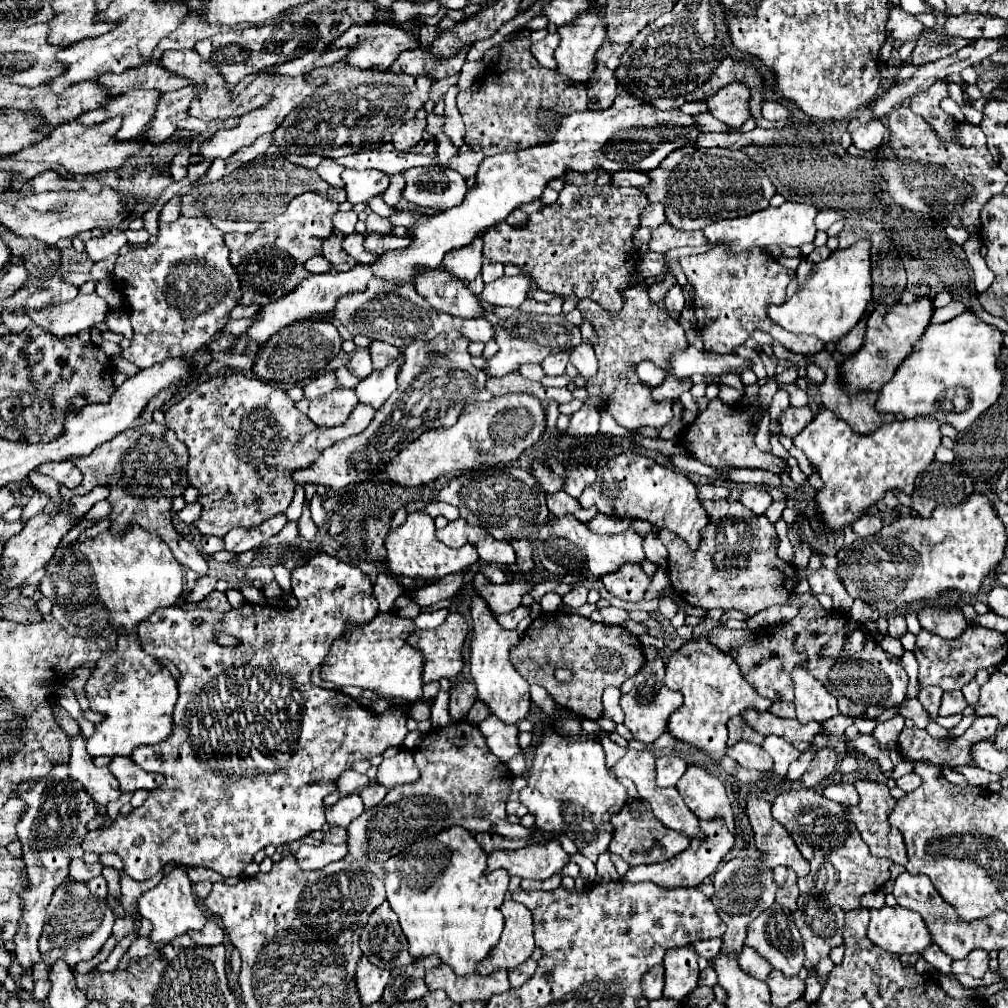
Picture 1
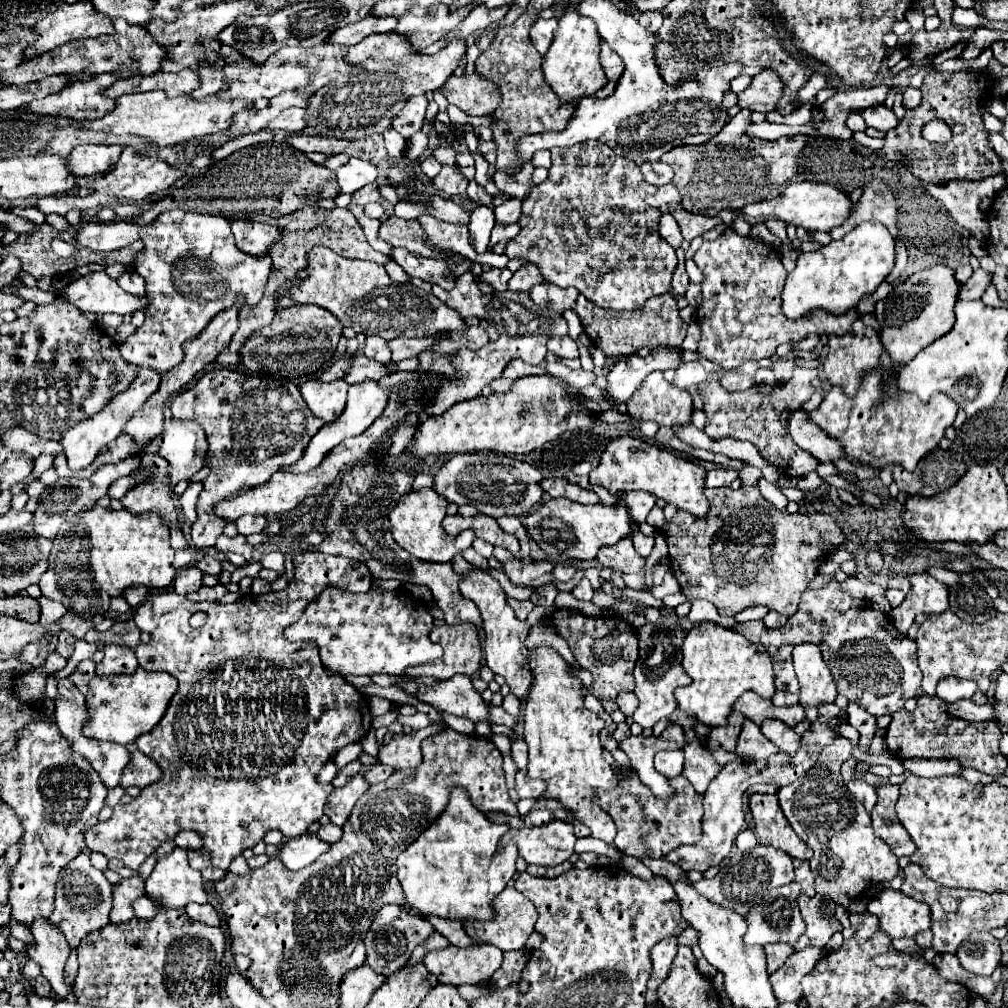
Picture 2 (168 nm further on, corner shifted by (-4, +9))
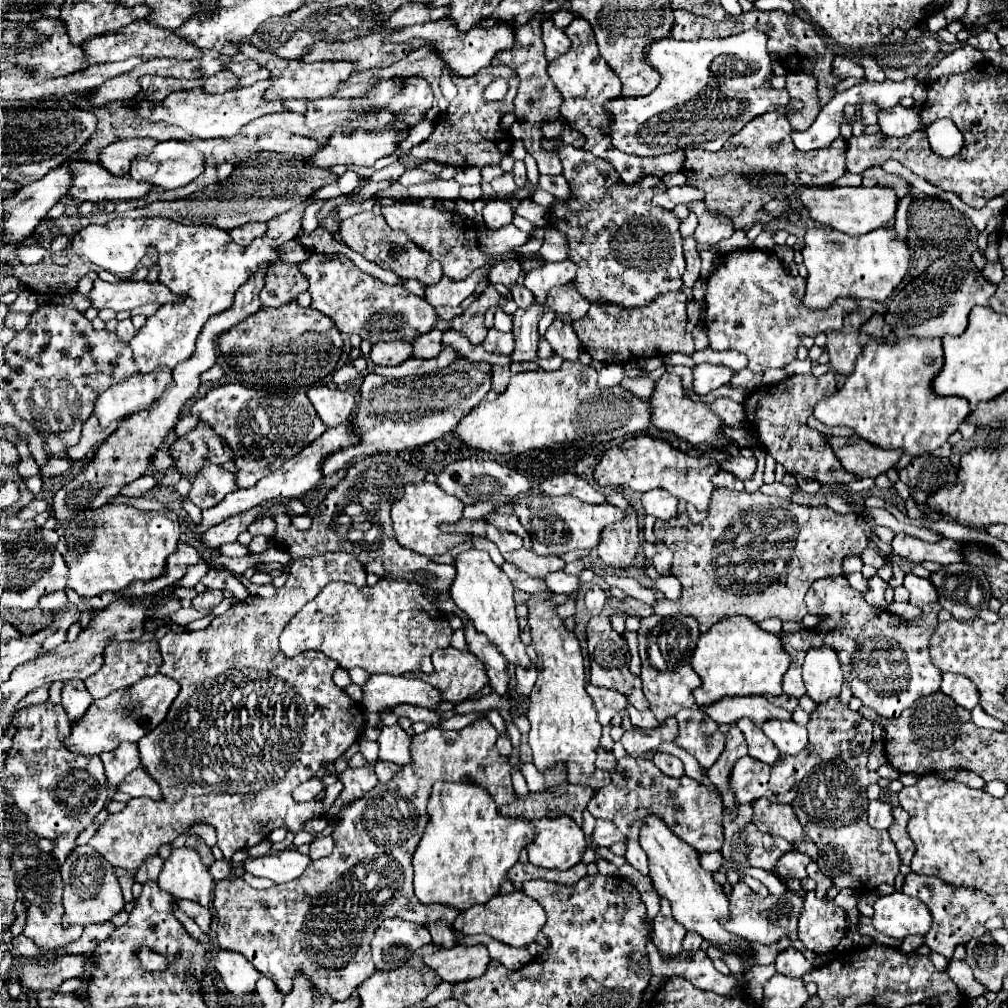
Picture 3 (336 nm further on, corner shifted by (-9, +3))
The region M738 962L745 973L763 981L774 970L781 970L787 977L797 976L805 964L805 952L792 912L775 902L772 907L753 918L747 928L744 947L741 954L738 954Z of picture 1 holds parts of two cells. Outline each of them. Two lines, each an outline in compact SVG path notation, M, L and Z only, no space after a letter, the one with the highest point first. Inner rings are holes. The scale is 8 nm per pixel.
M776 902L749 922L744 946L753 947L764 960L769 961L774 970L781 970L787 977L797 976L805 964L802 938L793 920L792 912Z
M744 946L741 954L738 954L738 962L745 973L749 973L749 975L759 980L766 981L769 974L774 971L774 967L770 965L769 961L764 960L763 956L753 947Z

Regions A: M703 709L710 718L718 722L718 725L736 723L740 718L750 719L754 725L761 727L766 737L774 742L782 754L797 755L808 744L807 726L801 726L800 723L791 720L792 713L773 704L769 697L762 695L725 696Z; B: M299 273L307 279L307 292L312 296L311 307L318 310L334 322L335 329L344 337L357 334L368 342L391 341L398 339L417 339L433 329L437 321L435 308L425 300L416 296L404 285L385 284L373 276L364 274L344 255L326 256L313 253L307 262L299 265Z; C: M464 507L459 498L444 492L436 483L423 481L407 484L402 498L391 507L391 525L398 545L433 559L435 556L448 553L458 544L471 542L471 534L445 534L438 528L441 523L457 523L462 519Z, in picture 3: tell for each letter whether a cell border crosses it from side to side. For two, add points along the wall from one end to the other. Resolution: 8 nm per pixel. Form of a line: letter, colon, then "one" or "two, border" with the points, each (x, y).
A: two, border (790, 720), (770, 717), (760, 726)
B: one
C: one

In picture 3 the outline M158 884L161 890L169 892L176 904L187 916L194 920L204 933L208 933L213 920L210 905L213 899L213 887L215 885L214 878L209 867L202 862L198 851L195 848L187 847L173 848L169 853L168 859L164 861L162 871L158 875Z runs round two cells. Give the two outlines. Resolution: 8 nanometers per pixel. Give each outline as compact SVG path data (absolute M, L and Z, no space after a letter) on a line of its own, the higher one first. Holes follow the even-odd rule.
M173 848L168 859L164 861L162 871L158 875L158 884L161 890L169 892L174 899L186 899L197 903L199 906L210 907L213 899L214 878L209 867L202 862L195 848Z
M177 899L176 904L187 916L194 920L204 933L208 933L213 920L213 913L210 907L199 906L197 903L186 899Z

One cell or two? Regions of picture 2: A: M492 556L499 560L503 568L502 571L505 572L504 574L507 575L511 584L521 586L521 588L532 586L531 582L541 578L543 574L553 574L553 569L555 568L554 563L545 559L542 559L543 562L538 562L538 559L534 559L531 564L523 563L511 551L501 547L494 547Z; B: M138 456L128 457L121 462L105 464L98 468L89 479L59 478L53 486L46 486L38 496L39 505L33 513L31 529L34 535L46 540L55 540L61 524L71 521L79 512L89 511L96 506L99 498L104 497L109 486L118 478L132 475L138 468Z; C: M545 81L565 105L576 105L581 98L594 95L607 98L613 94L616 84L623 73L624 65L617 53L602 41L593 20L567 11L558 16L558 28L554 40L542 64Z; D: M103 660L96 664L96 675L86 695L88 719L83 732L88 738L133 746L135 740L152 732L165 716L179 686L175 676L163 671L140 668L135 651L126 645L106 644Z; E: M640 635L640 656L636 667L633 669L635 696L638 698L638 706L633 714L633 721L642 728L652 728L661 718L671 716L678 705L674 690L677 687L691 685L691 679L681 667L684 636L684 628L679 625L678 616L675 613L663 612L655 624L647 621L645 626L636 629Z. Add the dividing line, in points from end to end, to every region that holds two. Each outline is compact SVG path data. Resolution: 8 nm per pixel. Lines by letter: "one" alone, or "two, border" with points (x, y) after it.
A: one
B: one
C: two, border (602, 41), (599, 45), (599, 60), (606, 83), (594, 95)
D: two, border (138, 667), (130, 673), (96, 675)
E: one

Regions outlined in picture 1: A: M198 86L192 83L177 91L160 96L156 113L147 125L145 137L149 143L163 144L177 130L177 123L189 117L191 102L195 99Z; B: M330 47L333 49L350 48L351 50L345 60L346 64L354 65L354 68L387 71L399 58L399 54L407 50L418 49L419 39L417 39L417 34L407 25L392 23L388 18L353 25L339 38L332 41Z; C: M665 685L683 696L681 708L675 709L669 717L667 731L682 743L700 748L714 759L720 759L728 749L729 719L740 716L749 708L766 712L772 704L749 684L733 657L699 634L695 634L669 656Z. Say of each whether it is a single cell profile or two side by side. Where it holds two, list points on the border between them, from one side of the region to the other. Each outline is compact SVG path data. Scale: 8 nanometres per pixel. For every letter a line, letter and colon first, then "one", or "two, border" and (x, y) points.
A: one
B: one
C: one

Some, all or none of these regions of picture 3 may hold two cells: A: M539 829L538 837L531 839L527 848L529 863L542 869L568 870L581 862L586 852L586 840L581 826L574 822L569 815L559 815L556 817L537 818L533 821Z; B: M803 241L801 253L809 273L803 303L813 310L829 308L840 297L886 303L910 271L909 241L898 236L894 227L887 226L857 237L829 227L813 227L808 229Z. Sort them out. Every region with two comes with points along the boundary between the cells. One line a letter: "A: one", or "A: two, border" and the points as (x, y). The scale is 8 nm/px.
A: one
B: one

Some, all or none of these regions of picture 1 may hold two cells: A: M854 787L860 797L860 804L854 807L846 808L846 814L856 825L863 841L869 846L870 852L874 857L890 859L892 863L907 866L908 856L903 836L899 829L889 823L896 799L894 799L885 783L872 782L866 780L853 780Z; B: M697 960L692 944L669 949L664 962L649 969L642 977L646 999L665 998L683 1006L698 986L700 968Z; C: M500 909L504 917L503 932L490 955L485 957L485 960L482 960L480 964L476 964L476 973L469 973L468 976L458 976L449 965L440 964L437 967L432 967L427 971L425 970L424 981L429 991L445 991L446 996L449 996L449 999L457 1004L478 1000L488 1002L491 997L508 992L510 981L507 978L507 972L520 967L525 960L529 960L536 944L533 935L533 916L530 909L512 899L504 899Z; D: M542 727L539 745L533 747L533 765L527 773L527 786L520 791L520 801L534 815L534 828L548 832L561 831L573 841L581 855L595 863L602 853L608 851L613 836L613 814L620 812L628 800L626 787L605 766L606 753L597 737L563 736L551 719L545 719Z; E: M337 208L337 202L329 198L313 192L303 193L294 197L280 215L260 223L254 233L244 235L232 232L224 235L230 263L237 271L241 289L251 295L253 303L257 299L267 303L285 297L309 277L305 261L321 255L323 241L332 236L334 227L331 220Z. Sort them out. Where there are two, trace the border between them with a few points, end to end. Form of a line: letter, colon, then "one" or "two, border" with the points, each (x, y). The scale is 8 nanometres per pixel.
A: one
B: two, border (663, 963), (663, 980), (662, 997)
C: two, border (476, 972), (487, 975), (497, 968), (503, 968), (506, 972)
D: one
E: one

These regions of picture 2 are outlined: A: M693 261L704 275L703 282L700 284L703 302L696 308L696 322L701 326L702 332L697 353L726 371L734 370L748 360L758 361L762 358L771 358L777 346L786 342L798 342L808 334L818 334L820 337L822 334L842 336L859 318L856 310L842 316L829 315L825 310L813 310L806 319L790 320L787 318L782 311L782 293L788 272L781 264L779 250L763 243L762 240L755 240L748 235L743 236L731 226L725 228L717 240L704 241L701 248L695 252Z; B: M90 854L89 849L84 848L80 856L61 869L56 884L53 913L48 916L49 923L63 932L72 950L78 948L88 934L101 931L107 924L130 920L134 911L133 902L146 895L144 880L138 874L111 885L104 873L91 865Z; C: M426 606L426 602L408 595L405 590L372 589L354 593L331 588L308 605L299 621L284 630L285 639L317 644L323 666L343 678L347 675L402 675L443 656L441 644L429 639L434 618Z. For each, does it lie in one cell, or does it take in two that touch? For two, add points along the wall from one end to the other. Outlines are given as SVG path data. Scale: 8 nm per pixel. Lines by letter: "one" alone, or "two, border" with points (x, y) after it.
A: one
B: two, border (112, 885), (111, 897), (113, 905), (109, 913), (110, 922)
C: one

